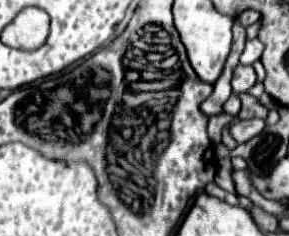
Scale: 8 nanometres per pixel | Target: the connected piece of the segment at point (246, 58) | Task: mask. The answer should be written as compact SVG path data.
M249 39L247 43L245 43L245 51L241 53L241 65L253 65L259 57L261 57L261 53L263 53L263 43L261 43L261 39Z

